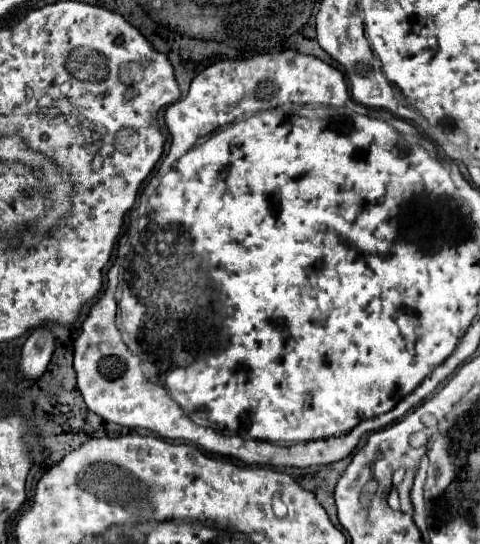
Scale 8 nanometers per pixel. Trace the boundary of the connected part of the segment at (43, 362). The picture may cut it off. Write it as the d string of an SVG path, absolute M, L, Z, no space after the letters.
M44 327L32 331L32 335L26 339L22 347L24 357L20 357L20 373L26 379L38 379L46 371L52 353L54 353L54 335Z

